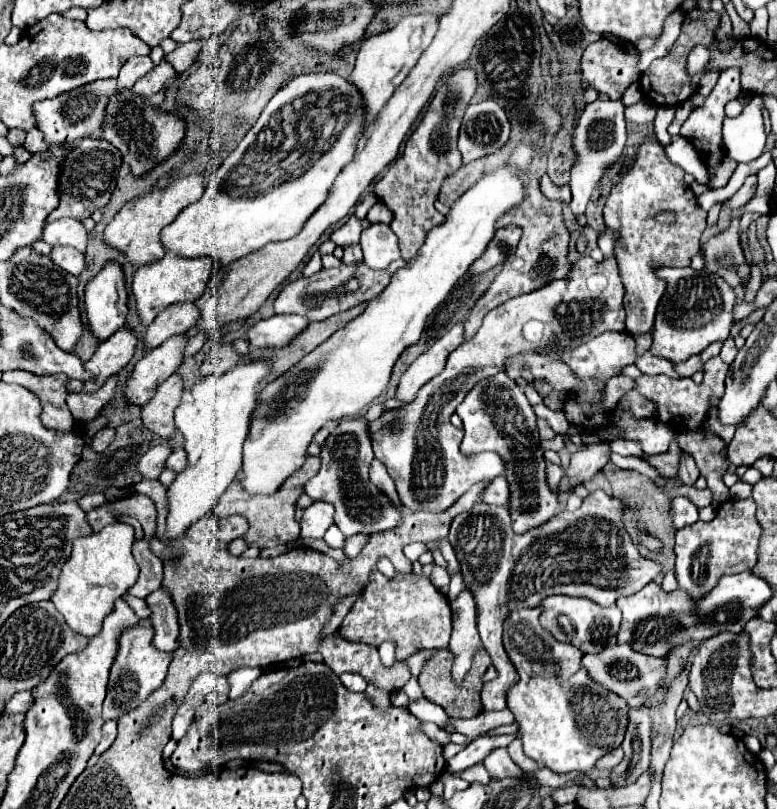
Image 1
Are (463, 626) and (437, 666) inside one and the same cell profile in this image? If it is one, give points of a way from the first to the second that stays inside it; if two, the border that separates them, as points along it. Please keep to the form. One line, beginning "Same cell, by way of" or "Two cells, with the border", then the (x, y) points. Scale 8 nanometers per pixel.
Two cells, with the border (448, 649), (452, 657), (450, 673), (452, 674), (454, 685), (462, 685), (464, 683), (469, 670), (472, 669), (476, 655), (484, 649)

